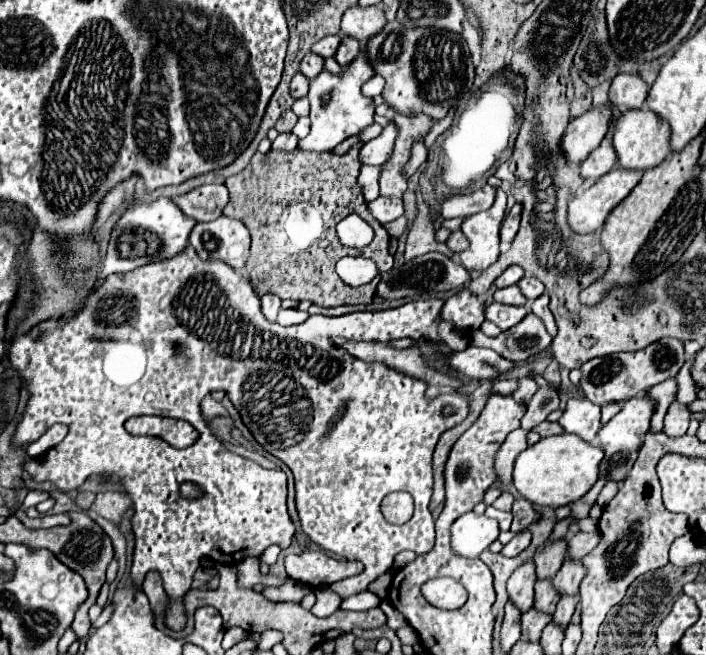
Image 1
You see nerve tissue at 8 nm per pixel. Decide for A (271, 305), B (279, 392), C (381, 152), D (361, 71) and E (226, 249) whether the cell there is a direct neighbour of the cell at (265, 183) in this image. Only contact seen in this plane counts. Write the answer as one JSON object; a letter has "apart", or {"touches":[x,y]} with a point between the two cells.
{"A":{"touches":[273,294]},"B":{"touches":[251,283]},"C":{"touches":[358,153]},"D":{"touches":[314,151]},"E":{"touches":[249,234]}}

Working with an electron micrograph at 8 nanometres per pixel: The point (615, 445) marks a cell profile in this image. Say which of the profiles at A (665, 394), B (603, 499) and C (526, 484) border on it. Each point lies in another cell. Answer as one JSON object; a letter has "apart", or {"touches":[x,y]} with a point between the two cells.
{"A":{"touches":[654,410]},"B":{"touches":[614,482]},"C":{"touches":[601,459]}}

